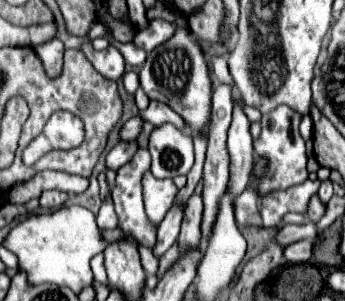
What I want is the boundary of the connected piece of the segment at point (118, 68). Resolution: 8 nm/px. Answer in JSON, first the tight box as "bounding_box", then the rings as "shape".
{"bounding_box":[82,44,124,80],"shape":[[[84,44],[82,52],[102,76],[106,76],[110,80],[118,80],[124,74],[124,58],[114,46],[106,48],[102,52],[96,52],[92,48],[92,44]]]}

